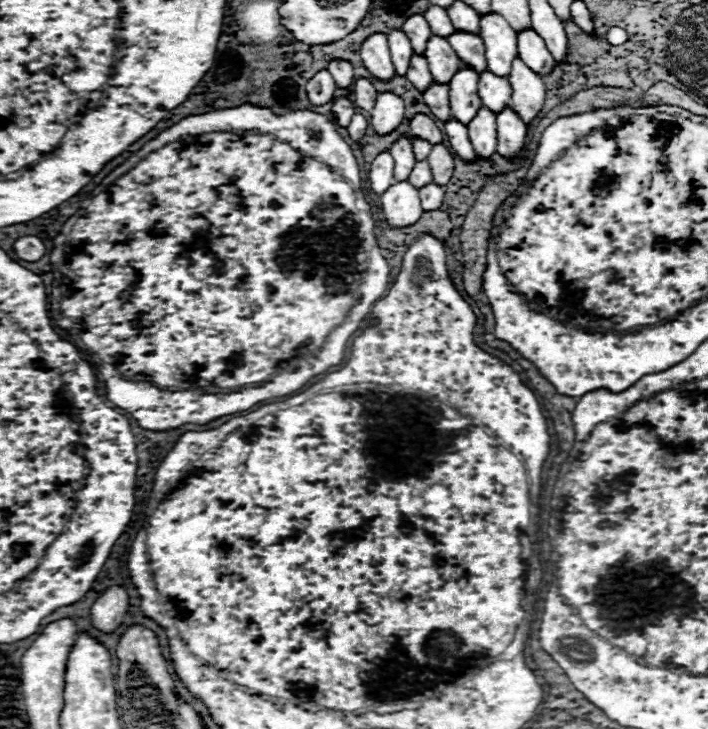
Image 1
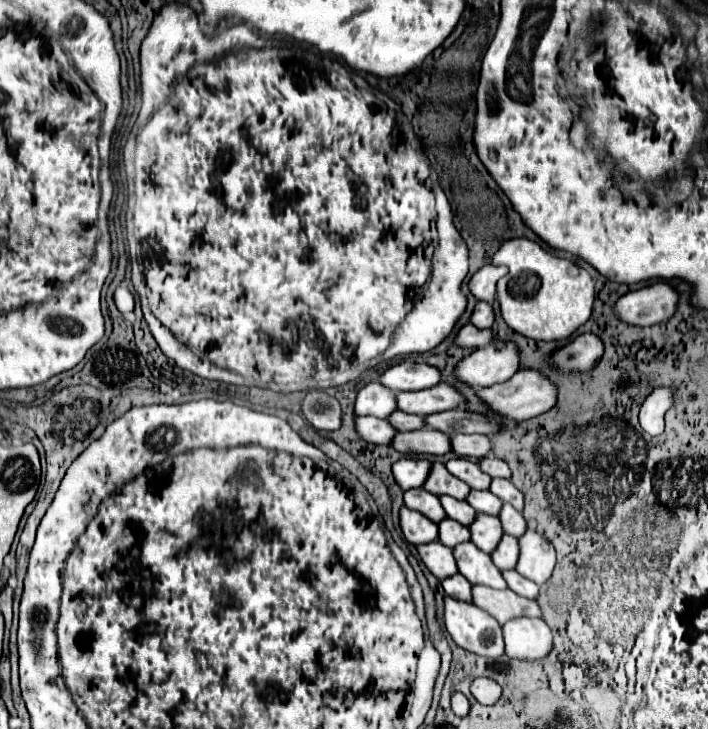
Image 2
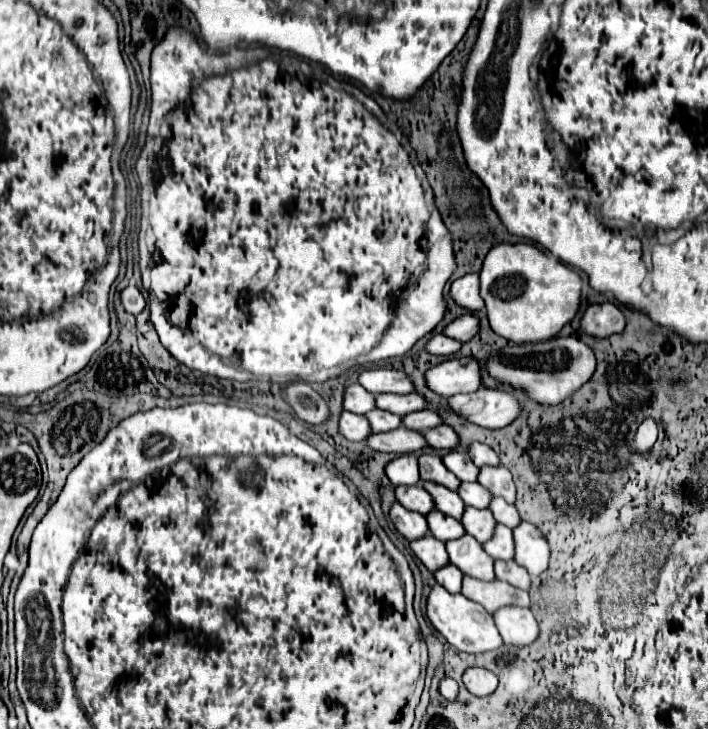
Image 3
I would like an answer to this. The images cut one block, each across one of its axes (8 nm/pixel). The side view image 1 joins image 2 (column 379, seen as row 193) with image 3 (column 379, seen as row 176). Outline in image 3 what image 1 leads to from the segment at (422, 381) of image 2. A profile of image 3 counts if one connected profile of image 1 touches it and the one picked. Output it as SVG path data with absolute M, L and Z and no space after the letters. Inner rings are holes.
M378 368L378 370L364 370L358 380L366 390L374 394L382 392L394 392L394 394L410 394L414 392L414 382L406 372L400 370L388 370L388 368Z

